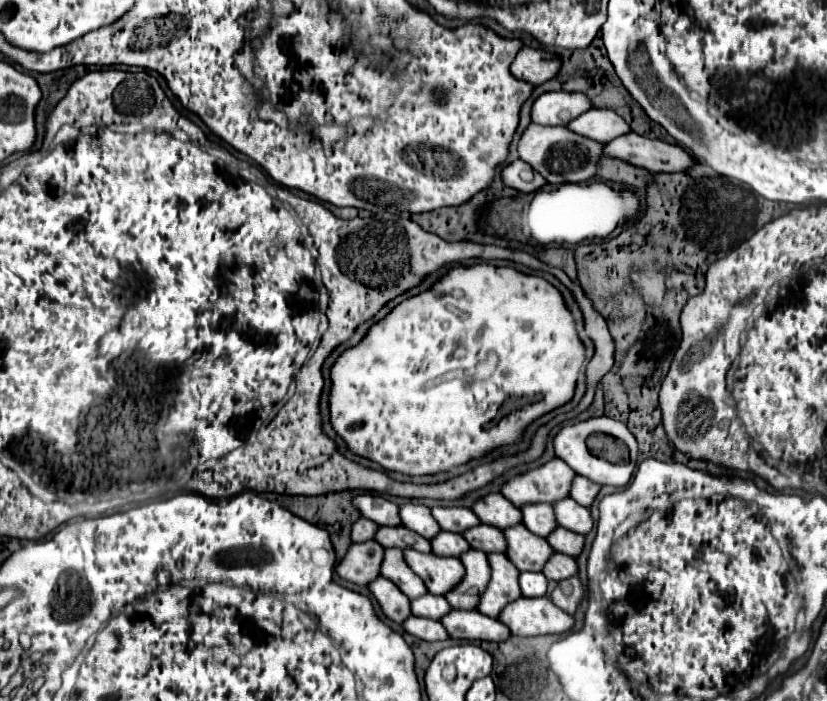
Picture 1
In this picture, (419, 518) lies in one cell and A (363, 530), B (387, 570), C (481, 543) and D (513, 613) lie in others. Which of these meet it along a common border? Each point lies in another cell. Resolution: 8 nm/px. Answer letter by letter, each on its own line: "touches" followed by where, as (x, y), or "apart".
A: apart
B: apart
C: apart
D: apart

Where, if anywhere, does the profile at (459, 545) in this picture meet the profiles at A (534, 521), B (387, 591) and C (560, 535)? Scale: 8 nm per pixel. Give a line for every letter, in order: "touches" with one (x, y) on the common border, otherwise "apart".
A: apart
B: apart
C: apart

